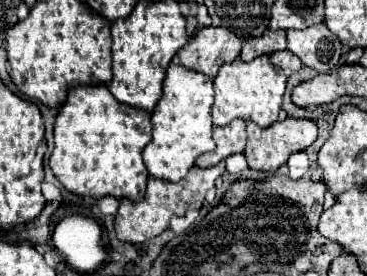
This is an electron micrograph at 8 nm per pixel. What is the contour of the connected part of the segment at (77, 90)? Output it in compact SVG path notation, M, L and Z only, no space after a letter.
M75 85L69 87L67 99L57 113L55 147L49 165L55 177L71 193L141 199L149 177L141 153L149 139L149 111L119 103L107 85Z

